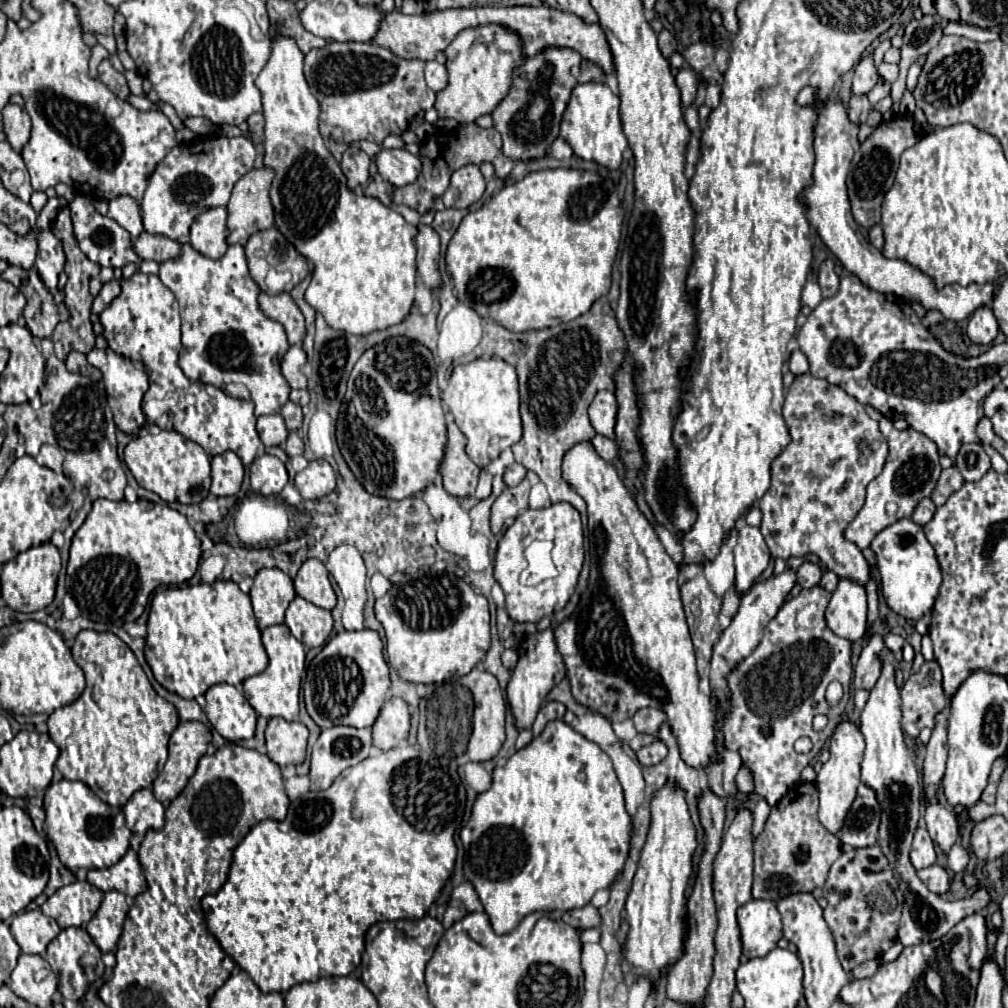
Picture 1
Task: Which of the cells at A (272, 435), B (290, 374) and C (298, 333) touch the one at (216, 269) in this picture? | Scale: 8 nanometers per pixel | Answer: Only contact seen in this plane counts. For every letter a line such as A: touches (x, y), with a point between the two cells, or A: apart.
A: touches (268, 414)
B: touches (281, 369)
C: touches (272, 319)

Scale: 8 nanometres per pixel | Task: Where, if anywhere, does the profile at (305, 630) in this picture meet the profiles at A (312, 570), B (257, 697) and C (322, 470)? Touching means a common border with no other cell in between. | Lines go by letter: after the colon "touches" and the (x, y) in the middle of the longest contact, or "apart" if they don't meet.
A: touches (313, 603)
B: touches (294, 636)
C: apart

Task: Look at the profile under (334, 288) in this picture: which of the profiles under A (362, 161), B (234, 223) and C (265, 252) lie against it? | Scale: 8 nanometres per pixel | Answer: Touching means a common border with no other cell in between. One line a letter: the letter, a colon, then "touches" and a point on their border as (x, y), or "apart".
A: touches (345, 178)
B: touches (269, 192)
C: touches (294, 247)

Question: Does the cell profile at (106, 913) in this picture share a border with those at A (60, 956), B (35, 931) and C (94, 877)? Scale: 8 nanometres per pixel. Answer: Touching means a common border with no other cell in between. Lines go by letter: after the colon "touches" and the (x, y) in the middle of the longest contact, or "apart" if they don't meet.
A: touches (92, 939)
B: apart
C: touches (119, 891)

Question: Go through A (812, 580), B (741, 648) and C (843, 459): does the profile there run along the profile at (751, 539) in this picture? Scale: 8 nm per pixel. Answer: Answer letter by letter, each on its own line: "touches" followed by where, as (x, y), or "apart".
A: apart
B: touches (750, 588)
C: touches (765, 542)

